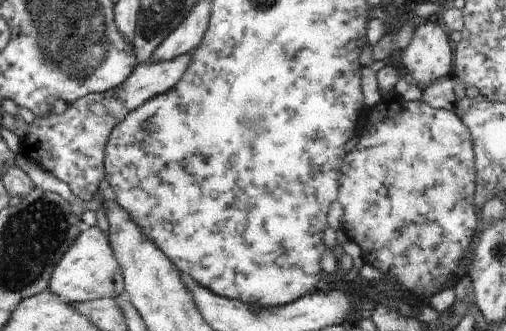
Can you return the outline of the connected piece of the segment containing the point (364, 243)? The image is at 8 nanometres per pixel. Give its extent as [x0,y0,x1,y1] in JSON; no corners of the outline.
[338,94,480,300]

